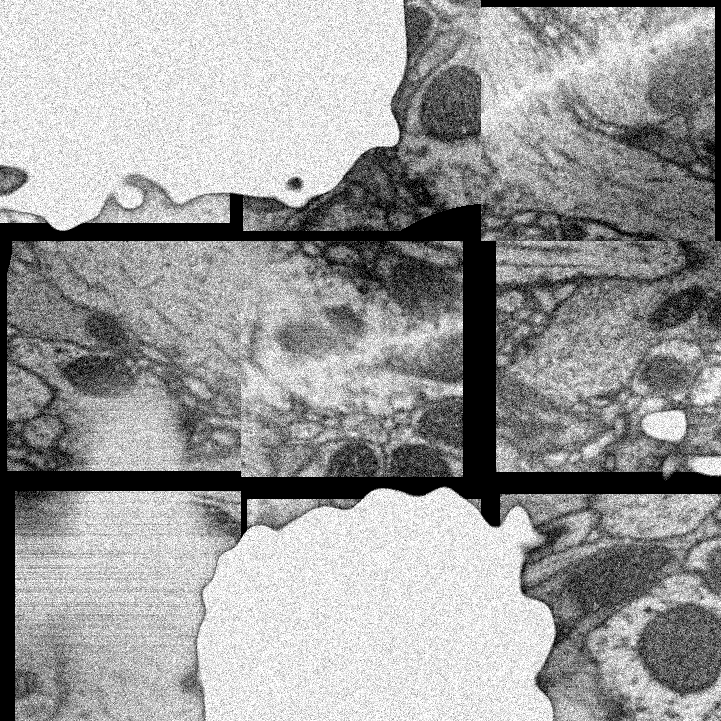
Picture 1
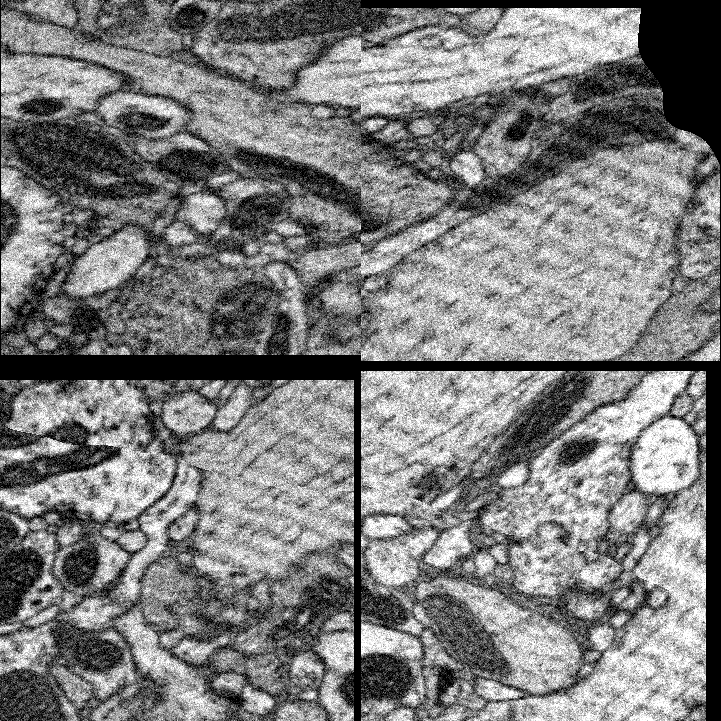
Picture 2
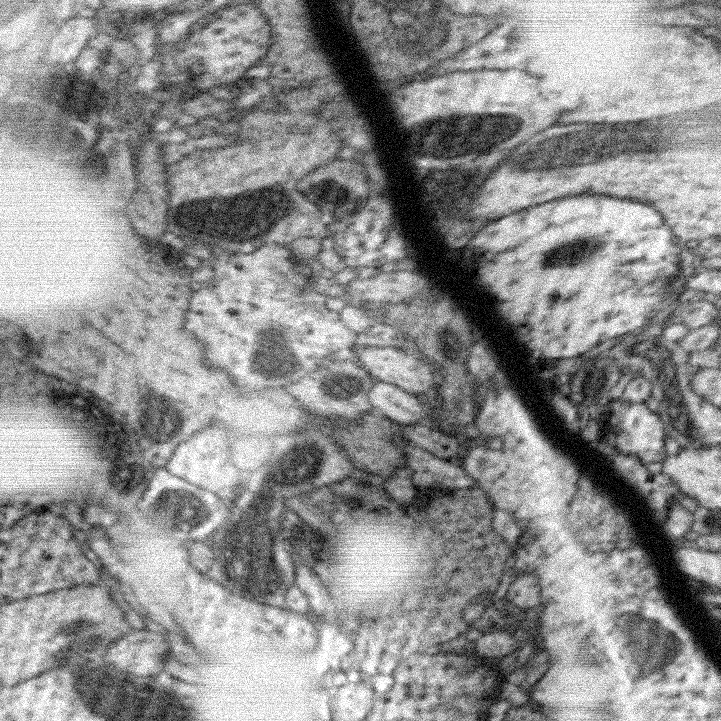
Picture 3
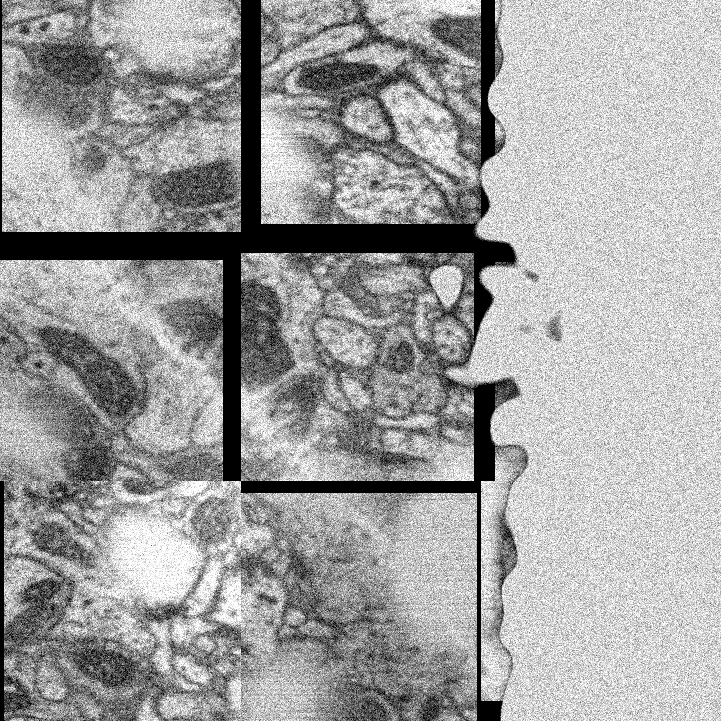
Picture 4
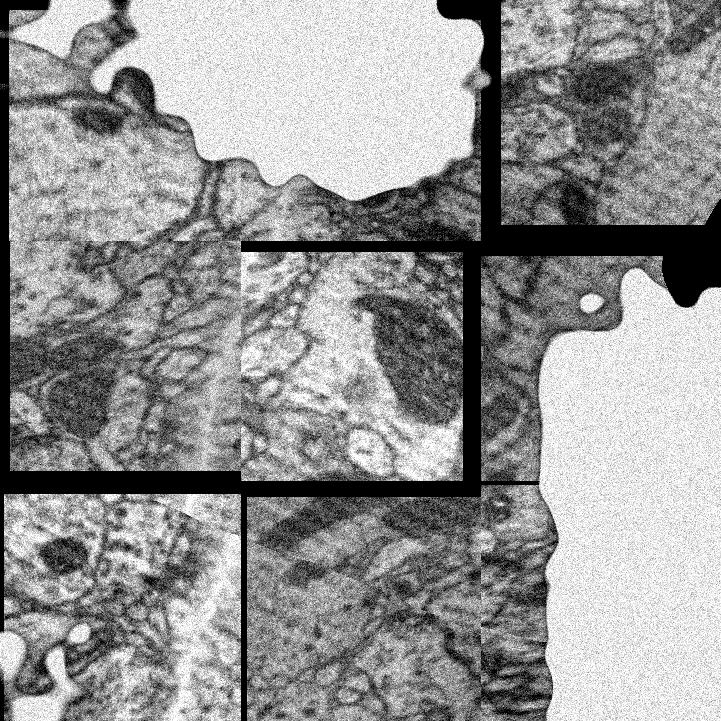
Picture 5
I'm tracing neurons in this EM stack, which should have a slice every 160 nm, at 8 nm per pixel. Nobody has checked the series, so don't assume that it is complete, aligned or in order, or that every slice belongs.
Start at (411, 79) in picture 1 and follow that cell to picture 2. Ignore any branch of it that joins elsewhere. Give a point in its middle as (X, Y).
(74, 688)

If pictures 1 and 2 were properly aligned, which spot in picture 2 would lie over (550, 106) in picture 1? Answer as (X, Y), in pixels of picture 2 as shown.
(593, 680)

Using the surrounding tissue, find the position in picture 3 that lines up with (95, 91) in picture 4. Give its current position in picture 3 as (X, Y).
(87, 125)

